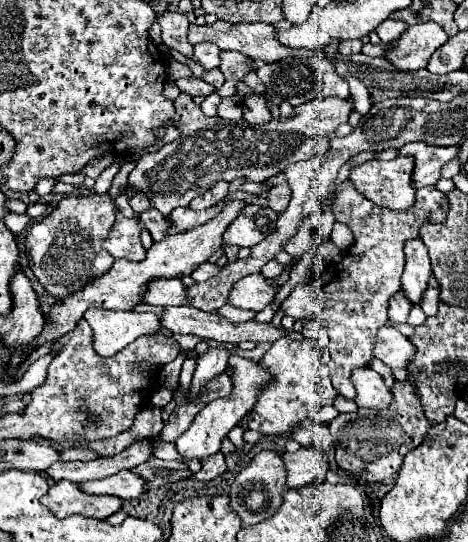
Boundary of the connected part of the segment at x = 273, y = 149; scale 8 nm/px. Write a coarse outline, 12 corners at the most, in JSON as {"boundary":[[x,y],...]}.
{"boundary":[[311,100],[263,126],[205,118],[129,174],[163,216],[215,180],[263,182],[323,156],[353,112]]}

